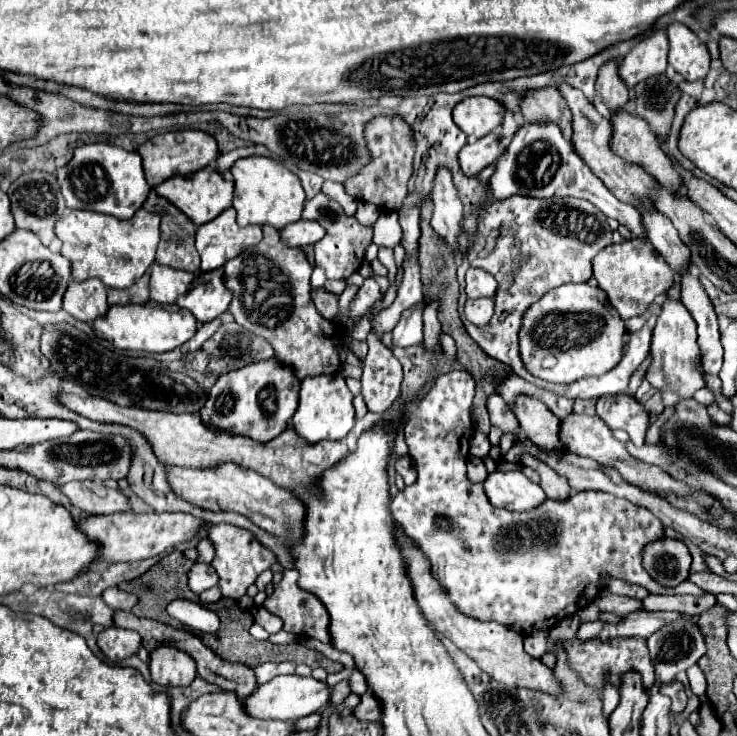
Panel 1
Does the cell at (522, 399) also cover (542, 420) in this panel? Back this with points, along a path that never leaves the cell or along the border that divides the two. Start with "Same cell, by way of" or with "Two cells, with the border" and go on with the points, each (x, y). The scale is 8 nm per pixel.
Same cell, by way of (530, 408)

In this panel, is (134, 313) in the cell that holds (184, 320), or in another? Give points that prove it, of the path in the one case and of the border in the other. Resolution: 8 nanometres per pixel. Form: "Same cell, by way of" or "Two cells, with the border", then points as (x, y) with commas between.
Same cell, by way of (141, 322)

